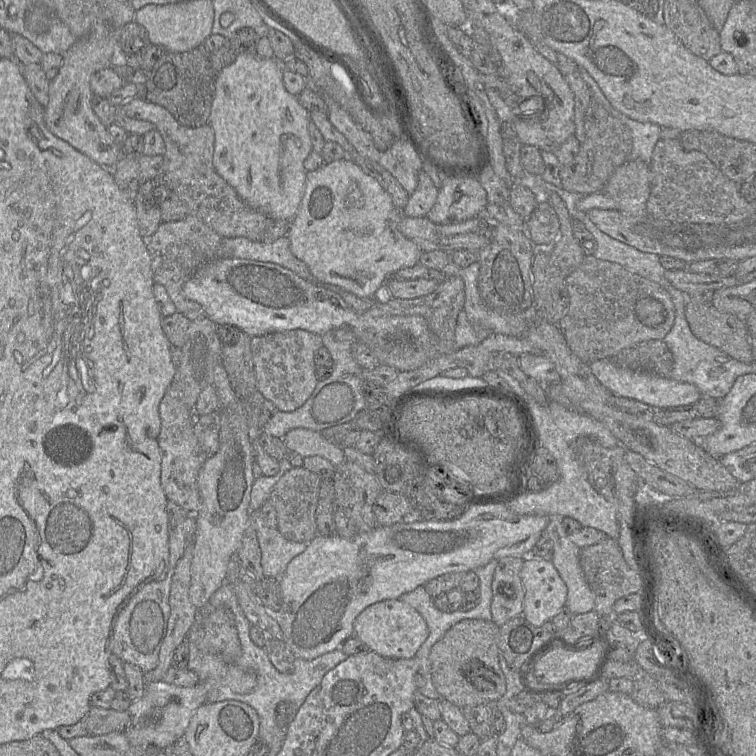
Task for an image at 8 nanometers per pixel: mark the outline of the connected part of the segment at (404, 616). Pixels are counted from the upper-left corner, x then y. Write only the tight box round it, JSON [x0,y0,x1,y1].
[354,599,429,658]

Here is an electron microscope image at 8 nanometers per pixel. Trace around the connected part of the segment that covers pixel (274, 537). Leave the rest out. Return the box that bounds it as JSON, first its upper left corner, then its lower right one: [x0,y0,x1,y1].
[256,525,307,578]

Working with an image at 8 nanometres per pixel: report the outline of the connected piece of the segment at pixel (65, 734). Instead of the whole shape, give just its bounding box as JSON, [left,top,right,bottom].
[57,706,132,741]

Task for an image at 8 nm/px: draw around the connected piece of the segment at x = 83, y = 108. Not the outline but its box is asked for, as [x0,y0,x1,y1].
[44,23,122,169]

